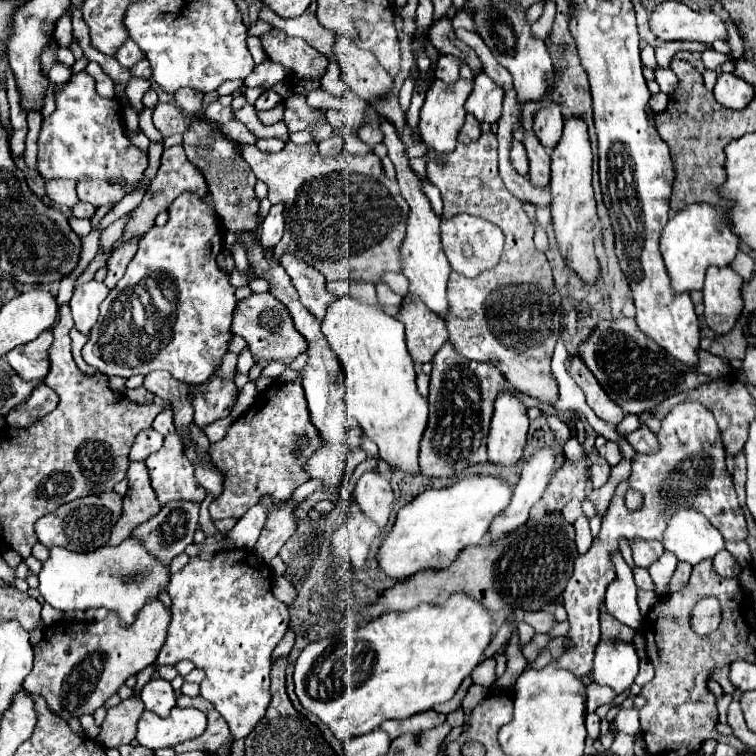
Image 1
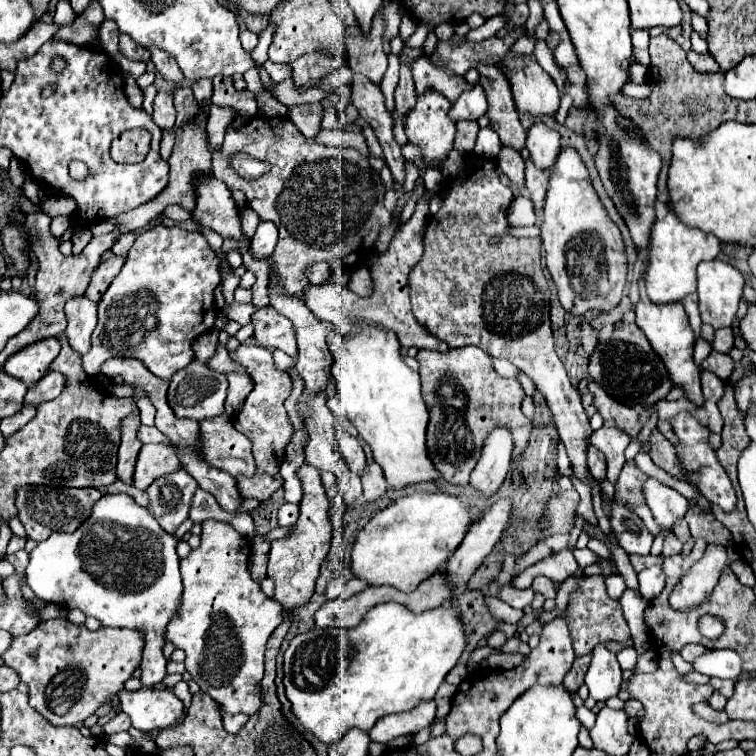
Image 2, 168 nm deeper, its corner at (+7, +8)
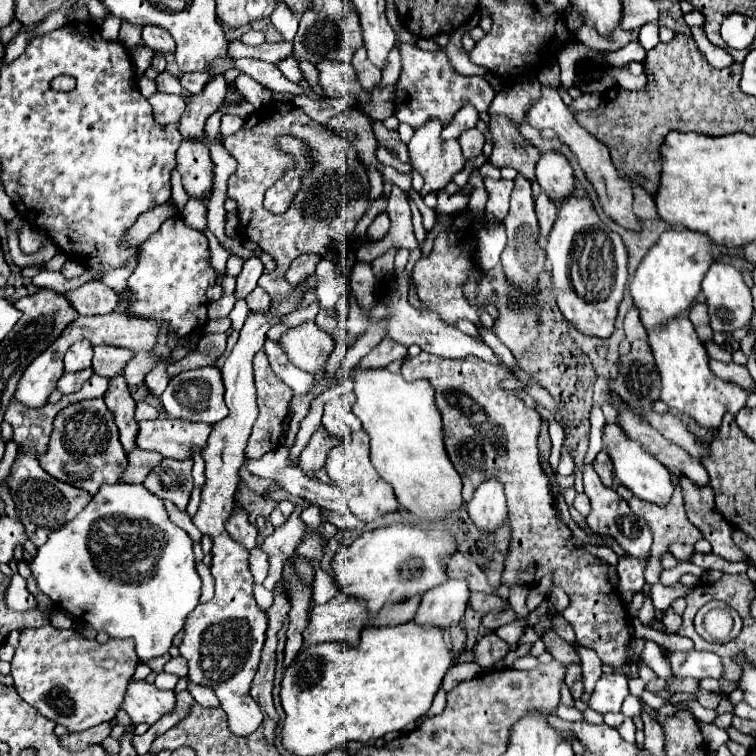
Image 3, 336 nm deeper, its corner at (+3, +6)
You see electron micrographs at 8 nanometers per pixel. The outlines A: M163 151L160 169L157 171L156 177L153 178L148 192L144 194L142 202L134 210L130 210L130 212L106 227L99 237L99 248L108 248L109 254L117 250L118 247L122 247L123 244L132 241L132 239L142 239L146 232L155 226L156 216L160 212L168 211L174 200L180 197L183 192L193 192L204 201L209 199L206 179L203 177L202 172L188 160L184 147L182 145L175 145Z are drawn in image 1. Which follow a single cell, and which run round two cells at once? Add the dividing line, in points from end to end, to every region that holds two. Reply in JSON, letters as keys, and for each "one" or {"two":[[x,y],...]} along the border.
{"A":{"two":[[127,213],[123,232],[108,248]]}}

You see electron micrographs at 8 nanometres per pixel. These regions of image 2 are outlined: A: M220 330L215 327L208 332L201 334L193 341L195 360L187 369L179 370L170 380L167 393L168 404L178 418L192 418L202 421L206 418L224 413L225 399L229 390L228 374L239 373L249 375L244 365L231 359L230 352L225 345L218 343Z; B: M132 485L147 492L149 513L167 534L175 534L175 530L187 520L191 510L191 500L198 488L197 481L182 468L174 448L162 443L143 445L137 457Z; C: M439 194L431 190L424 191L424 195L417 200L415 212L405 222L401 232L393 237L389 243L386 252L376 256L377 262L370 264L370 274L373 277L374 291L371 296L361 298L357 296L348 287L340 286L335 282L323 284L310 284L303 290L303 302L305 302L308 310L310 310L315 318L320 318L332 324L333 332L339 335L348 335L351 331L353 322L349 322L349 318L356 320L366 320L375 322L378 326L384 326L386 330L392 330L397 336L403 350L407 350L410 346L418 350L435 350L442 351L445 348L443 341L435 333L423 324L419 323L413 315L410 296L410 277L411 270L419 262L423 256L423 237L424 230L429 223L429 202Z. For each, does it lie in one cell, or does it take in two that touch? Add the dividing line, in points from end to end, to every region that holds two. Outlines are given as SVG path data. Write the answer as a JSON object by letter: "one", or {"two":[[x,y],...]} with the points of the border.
{"A":{"two":[[218,343],[214,356],[209,361],[209,365],[226,375]]},"B":{"two":[[181,467],[165,476],[159,477],[145,490]]},"C":"one"}

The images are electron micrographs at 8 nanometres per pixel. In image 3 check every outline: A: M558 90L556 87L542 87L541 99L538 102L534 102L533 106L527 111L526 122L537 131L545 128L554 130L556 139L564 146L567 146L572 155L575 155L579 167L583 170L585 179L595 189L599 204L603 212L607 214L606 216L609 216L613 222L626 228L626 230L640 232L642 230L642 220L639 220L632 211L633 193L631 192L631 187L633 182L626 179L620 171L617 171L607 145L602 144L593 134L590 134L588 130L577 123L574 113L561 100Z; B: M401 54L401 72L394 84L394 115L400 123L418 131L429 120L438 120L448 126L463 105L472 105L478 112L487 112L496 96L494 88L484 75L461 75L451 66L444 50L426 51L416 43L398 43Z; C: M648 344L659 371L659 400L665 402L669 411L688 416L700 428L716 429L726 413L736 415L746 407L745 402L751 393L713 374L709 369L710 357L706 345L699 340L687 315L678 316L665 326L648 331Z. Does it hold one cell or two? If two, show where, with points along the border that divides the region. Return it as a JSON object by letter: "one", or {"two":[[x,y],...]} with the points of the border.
{"A":"one","B":"one","C":"one"}

